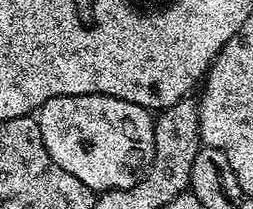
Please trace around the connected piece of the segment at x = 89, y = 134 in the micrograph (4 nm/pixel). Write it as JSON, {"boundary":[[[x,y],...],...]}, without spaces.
{"boundary":[[[105,94],[54,96],[40,106],[38,121],[42,128],[42,144],[46,144],[50,160],[54,160],[58,168],[70,172],[70,176],[78,176],[78,180],[82,180],[82,184],[86,184],[94,192],[129,190],[138,185],[152,167],[152,159],[156,157],[153,115],[138,104],[130,104],[130,100],[118,100]]]}

